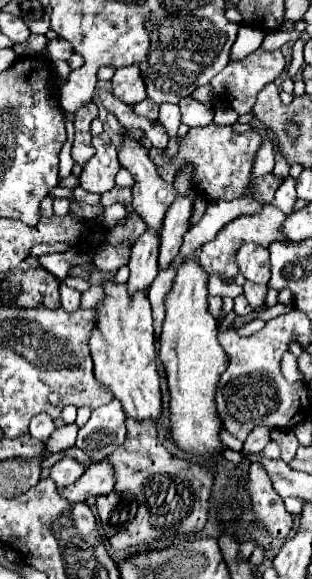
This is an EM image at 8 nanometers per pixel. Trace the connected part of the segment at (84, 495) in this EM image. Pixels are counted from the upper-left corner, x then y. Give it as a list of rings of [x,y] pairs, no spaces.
[[[108,462],[92,464],[86,468],[86,472],[76,480],[76,484],[70,484],[64,488],[64,498],[70,504],[86,502],[90,496],[110,494],[114,488],[114,476],[112,466]]]

